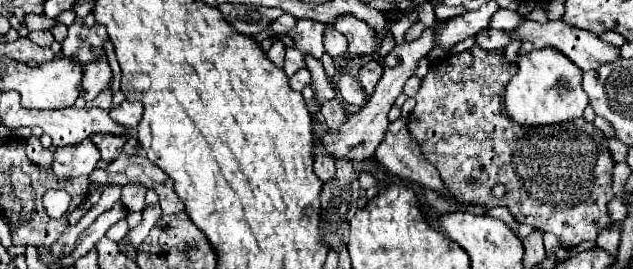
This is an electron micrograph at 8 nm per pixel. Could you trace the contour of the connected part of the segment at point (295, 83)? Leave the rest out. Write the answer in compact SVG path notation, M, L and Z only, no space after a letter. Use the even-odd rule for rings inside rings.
M301 68L299 72L295 72L291 78L289 78L289 84L293 90L303 90L307 84L311 82L311 74L307 68Z

